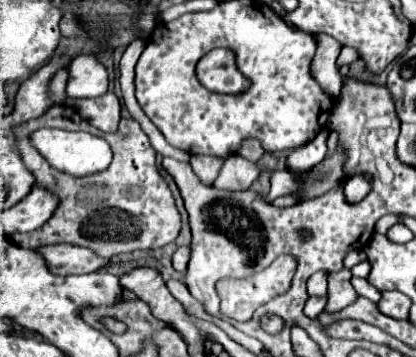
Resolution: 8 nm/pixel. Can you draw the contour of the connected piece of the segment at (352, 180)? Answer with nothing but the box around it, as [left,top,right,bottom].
[344,174,370,202]

